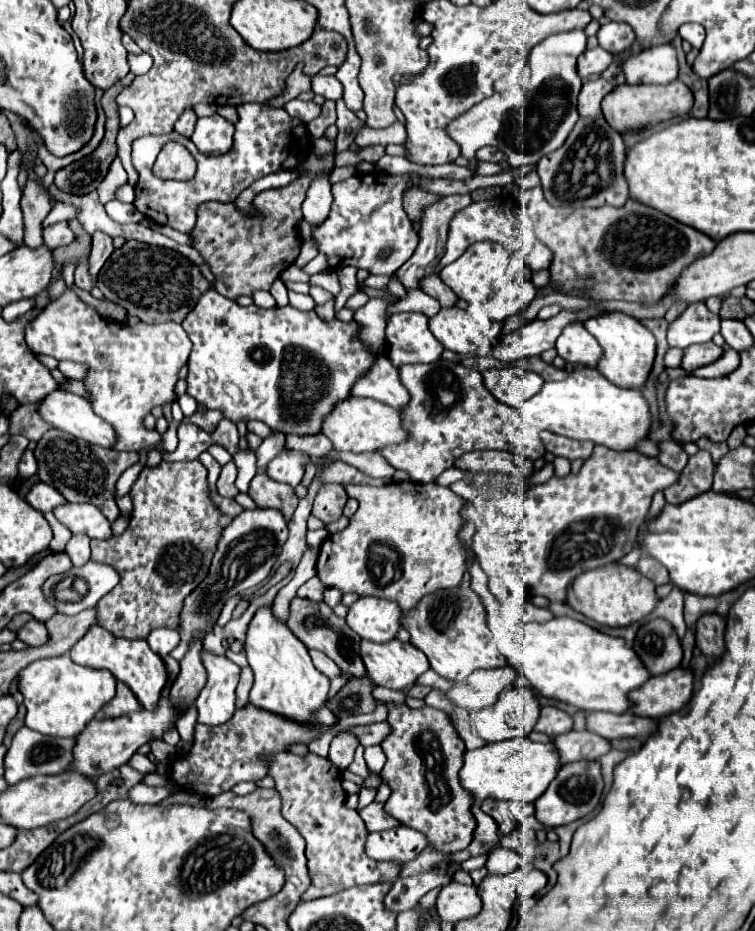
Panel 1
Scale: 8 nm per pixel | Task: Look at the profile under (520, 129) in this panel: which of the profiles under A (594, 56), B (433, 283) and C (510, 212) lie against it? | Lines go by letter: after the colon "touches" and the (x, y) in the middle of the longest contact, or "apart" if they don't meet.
A: touches (576, 64)
B: apart
C: apart

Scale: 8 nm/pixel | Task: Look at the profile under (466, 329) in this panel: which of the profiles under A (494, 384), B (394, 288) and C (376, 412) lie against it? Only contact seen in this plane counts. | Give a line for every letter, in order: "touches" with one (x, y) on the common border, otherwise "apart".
A: apart
B: apart
C: apart

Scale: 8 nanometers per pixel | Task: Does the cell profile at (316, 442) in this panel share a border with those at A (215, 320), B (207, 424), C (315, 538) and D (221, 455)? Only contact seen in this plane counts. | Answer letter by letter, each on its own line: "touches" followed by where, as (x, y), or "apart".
A: touches (302, 434)
B: apart
C: apart
D: apart

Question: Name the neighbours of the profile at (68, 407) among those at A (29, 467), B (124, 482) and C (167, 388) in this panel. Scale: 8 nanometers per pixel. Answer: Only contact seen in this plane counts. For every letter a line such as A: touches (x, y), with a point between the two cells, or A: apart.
A: apart
B: apart
C: touches (103, 420)

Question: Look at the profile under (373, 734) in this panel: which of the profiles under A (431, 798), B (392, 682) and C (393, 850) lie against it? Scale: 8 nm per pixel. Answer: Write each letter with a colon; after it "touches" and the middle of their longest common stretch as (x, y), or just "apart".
A: touches (389, 731)
B: apart
C: apart

